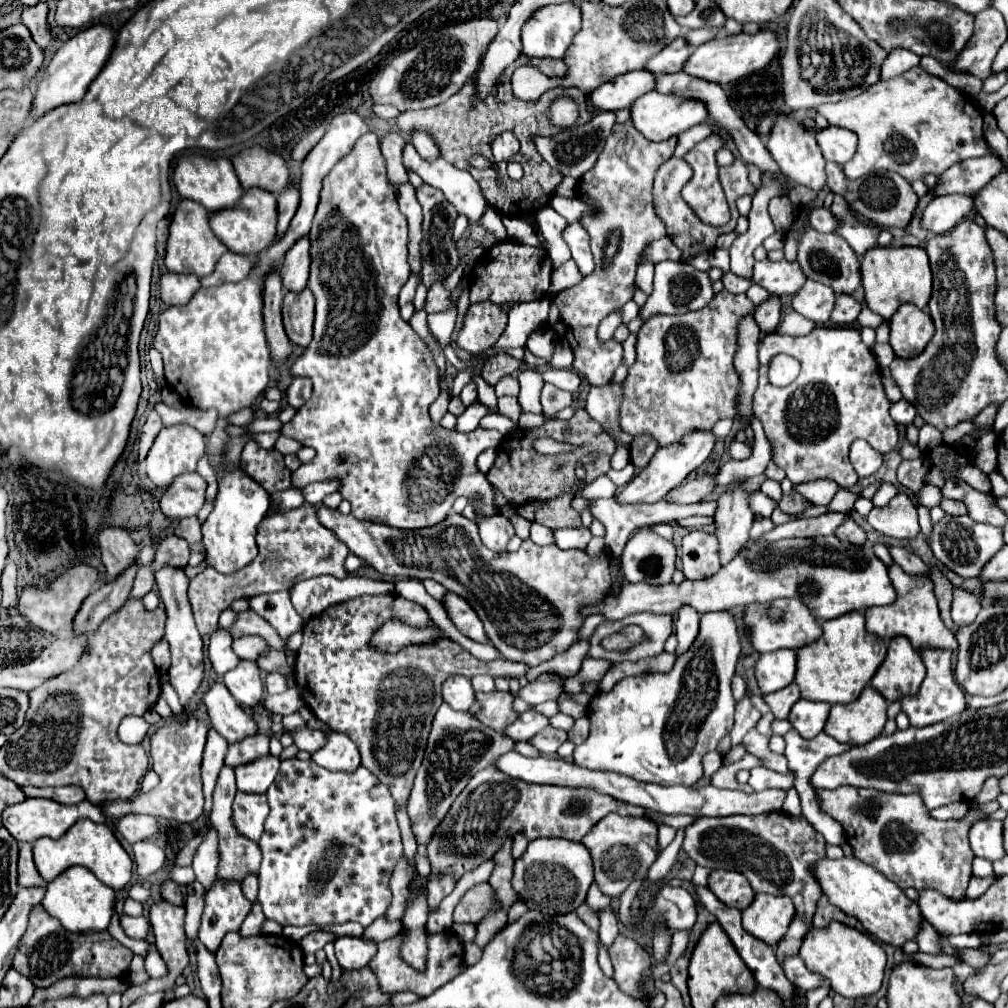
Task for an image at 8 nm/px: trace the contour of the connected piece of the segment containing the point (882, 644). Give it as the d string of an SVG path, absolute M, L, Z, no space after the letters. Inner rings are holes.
M843 614L843 618L835 618L831 622L823 622L823 636L807 646L803 646L797 652L797 676L795 676L795 684L801 690L801 696L805 700L823 700L831 704L837 704L837 700L845 700L843 704L849 704L849 700L857 700L861 690L871 682L873 674L877 672L877 668L881 666L881 662L887 656L887 642L883 638L875 638L871 634L867 634L865 630L865 614Z

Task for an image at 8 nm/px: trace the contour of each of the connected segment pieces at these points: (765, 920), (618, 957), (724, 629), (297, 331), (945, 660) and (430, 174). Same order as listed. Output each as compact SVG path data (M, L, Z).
M757 894L755 902L747 910L743 910L743 928L775 948L779 940L787 934L793 916L795 906L791 898Z
M619 934L611 948L607 950L615 968L613 980L619 982L619 988L635 998L641 998L639 994L639 982L641 982L641 974L645 970L651 970L651 958L649 954L633 940L627 938L623 934Z
M731 610L701 614L699 634L685 654L675 658L675 666L667 674L641 674L623 678L611 692L597 694L587 708L591 720L589 738L575 748L573 760L591 770L609 770L639 782L655 782L661 786L693 786L703 776L701 758L715 750L723 734L731 732L735 700L731 696L731 676L741 654L739 626Z
M309 288L299 294L285 294L283 300L283 326L289 340L301 348L307 348L313 338L313 314L315 298Z
M921 650L921 658L927 666L927 676L921 684L921 690L913 698L901 698L903 712L909 716L911 726L931 726L941 720L947 720L955 714L961 714L967 708L965 694L957 686L951 670L951 650Z
M407 142L407 144L405 144L405 148L403 148L403 158L401 158L401 160L405 162L406 167L414 167L414 172L417 173L425 183L428 183L435 188L439 188L439 190L445 194L445 198L447 198L447 200L451 200L451 204L457 208L457 212L459 212L459 214L467 214L467 216L469 216L471 236L473 236L473 240L477 240L477 244L483 244L485 248L493 246L495 236L493 236L493 234L489 234L485 228L481 228L481 226L479 226L479 222L477 222L477 220L481 218L481 214L485 212L487 202L485 202L485 198L483 198L483 194L481 194L481 190L479 190L477 182L473 180L473 176L471 176L469 172L457 170L457 168L455 168L455 166L451 166L443 156L437 156L435 160L424 160L419 155L419 152L415 150L413 142Z

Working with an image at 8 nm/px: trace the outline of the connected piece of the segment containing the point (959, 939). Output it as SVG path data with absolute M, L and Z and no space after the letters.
M970 932L959 935L949 935L949 942L958 948L977 949L982 945L982 939L979 932Z

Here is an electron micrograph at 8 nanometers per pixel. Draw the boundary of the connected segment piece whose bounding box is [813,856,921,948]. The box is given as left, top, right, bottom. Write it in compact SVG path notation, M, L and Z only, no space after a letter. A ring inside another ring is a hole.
M843 856L839 860L823 858L815 862L813 876L819 880L821 892L829 898L829 902L845 914L855 916L871 936L895 948L901 948L905 940L915 940L921 920L919 906L915 906L915 902L911 902L905 892L895 886L895 882L887 880L873 866L857 860L855 856Z

